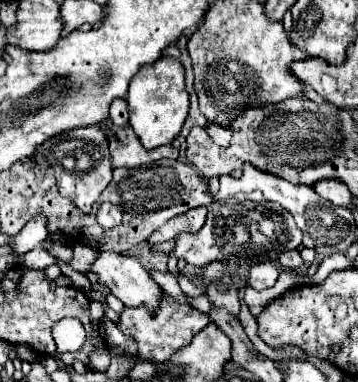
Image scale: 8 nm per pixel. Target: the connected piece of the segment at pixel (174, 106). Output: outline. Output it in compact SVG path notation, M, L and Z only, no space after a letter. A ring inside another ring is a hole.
M162 57L156 63L138 69L138 75L134 75L134 79L130 81L126 103L130 113L130 127L146 149L172 143L178 137L190 107L190 97L184 87L182 63L174 57Z

